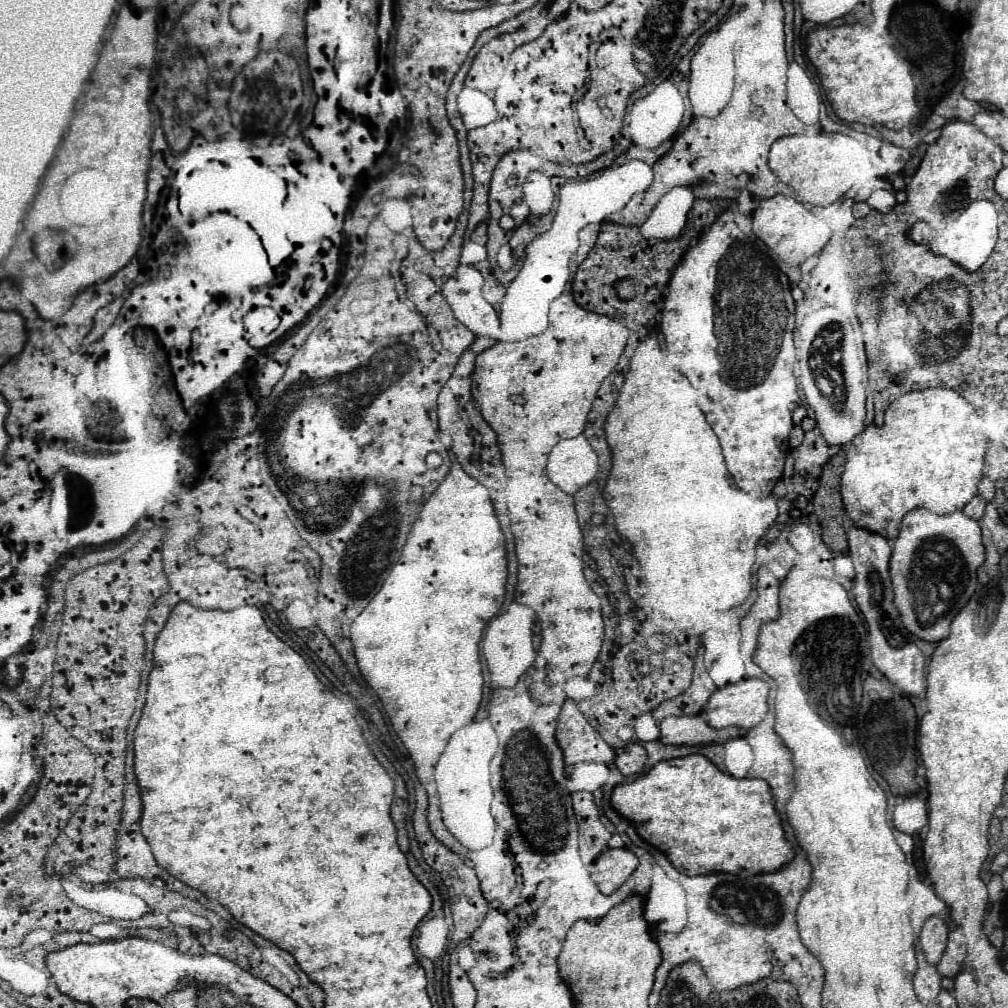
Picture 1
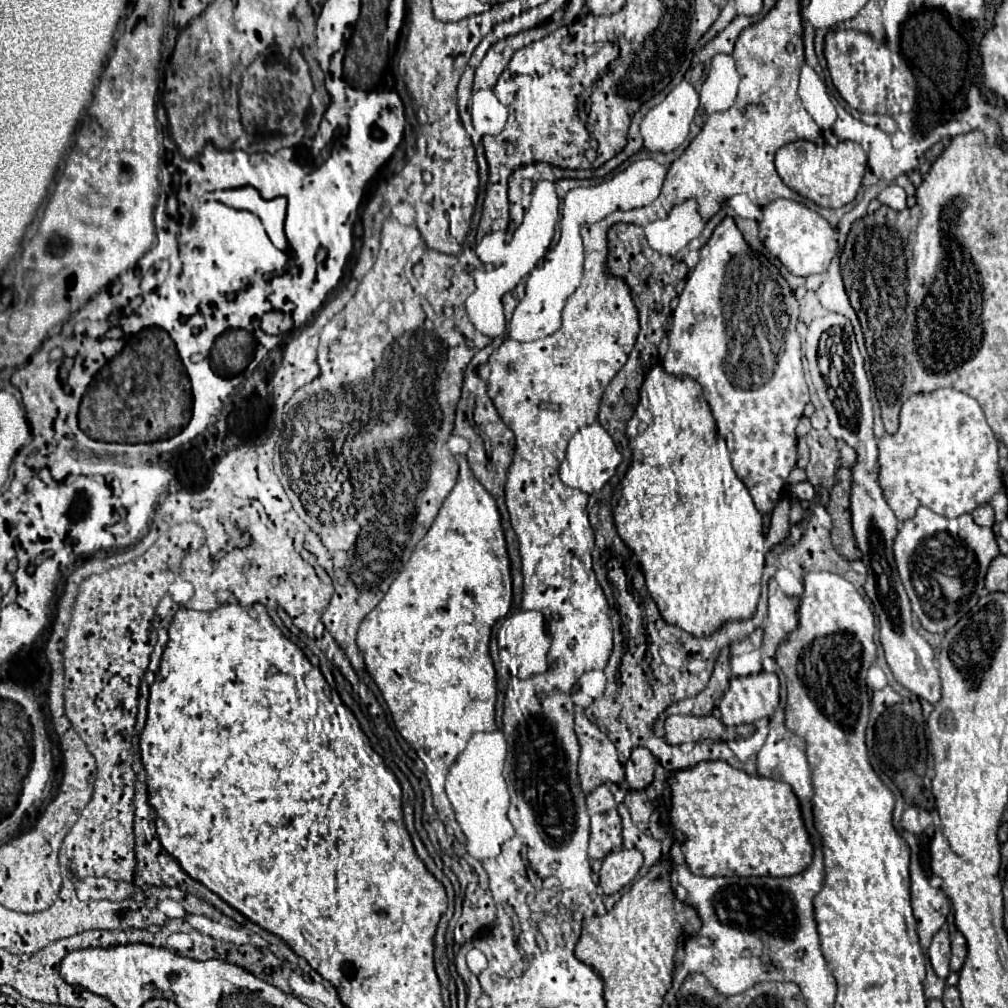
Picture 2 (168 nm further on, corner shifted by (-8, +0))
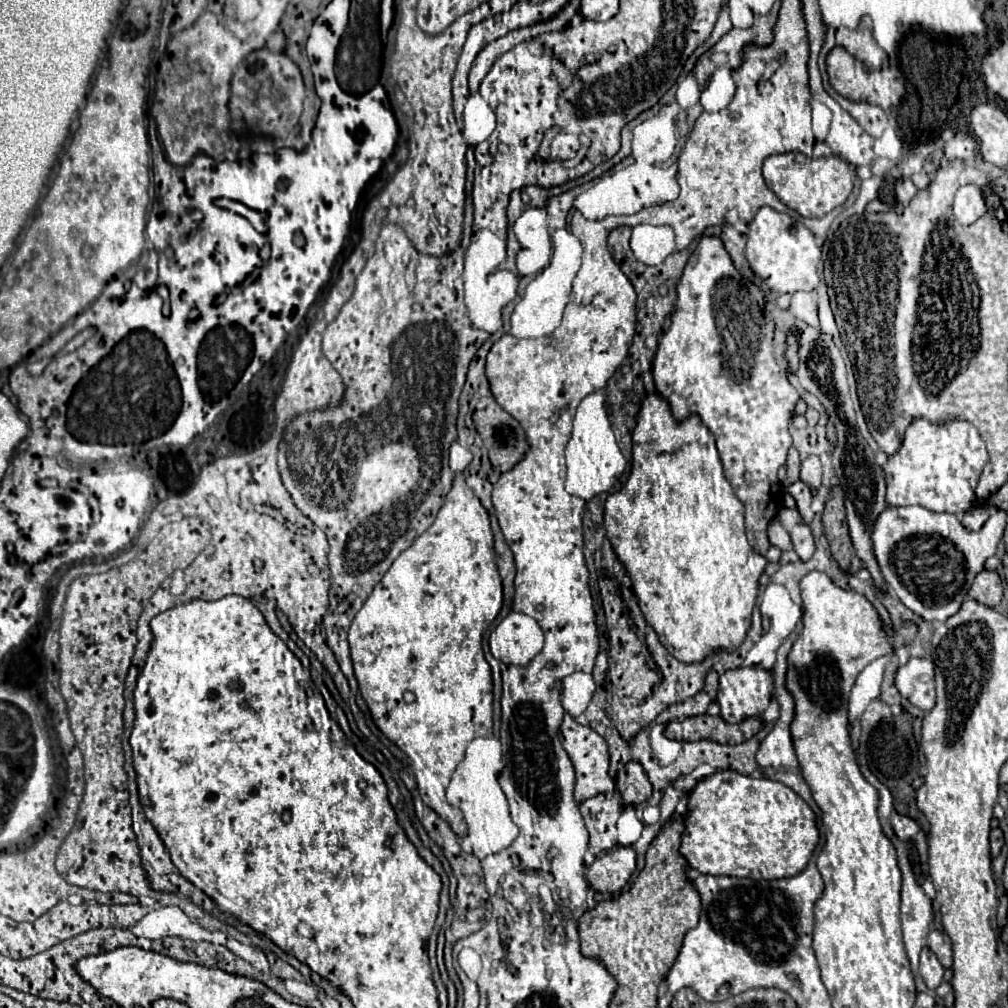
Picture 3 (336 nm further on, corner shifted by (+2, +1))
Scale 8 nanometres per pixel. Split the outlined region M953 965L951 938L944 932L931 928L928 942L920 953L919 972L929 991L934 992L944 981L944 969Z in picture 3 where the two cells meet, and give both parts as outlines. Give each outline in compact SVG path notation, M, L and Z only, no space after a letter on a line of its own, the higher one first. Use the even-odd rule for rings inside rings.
M931 928L928 934L927 945L931 948L931 951L937 956L940 964L944 969L950 969L953 965L953 950L951 938L944 932L934 928Z
M928 945L920 953L919 972L929 991L934 992L944 981L944 968Z

